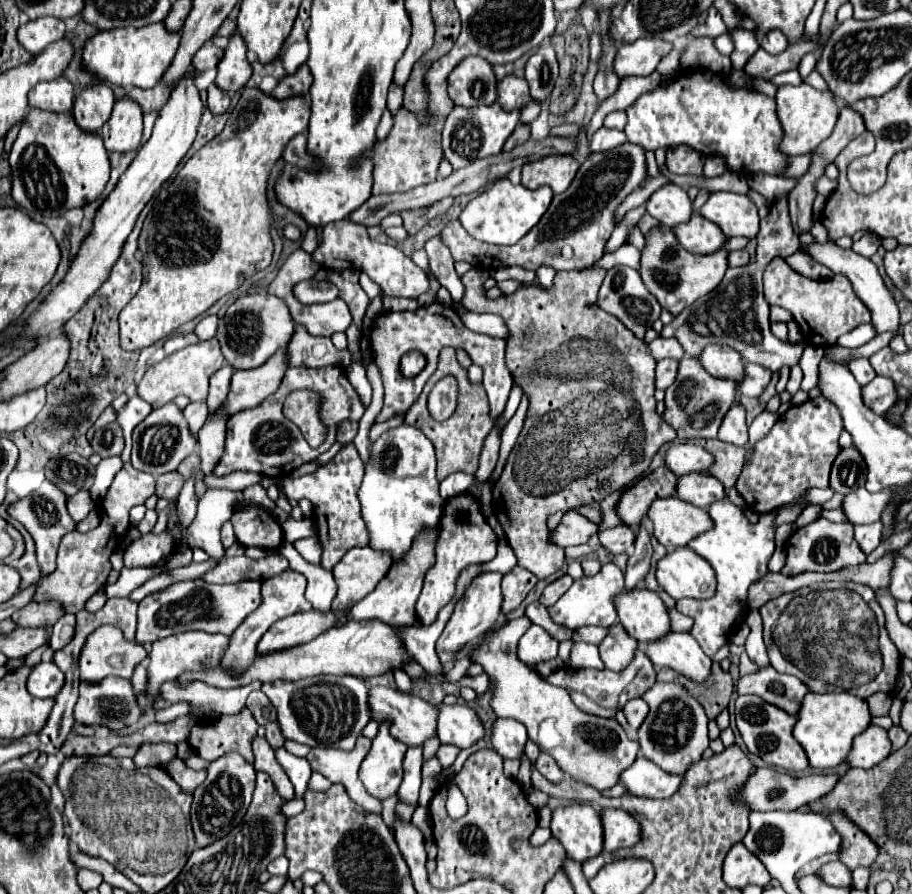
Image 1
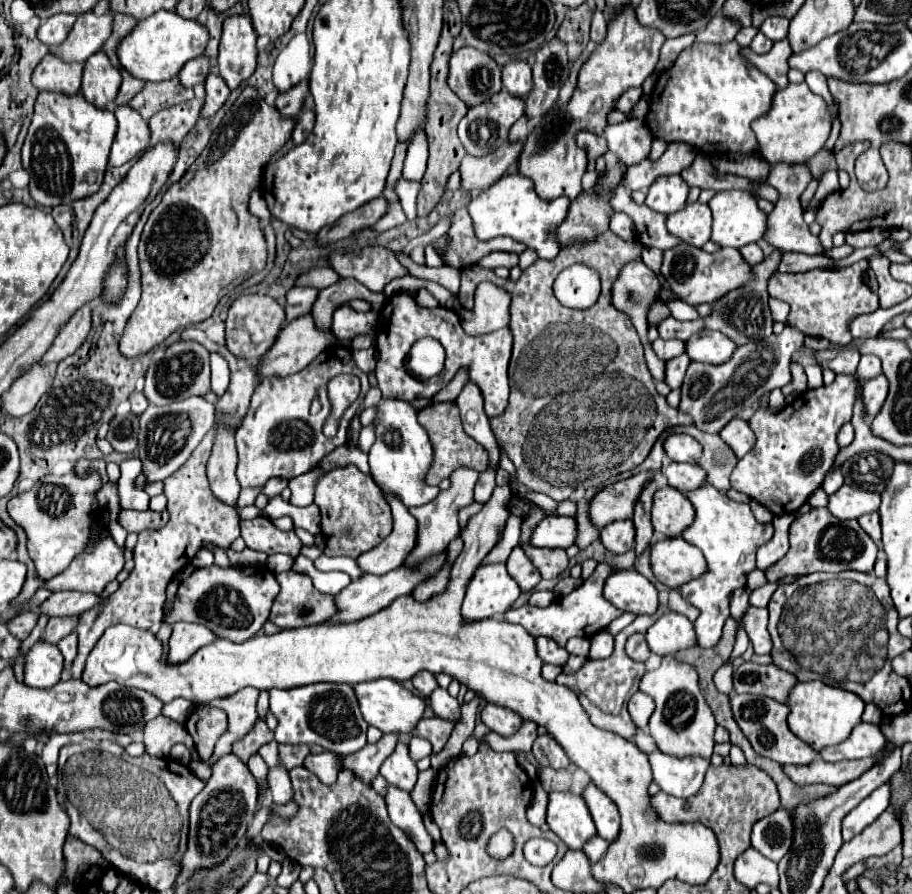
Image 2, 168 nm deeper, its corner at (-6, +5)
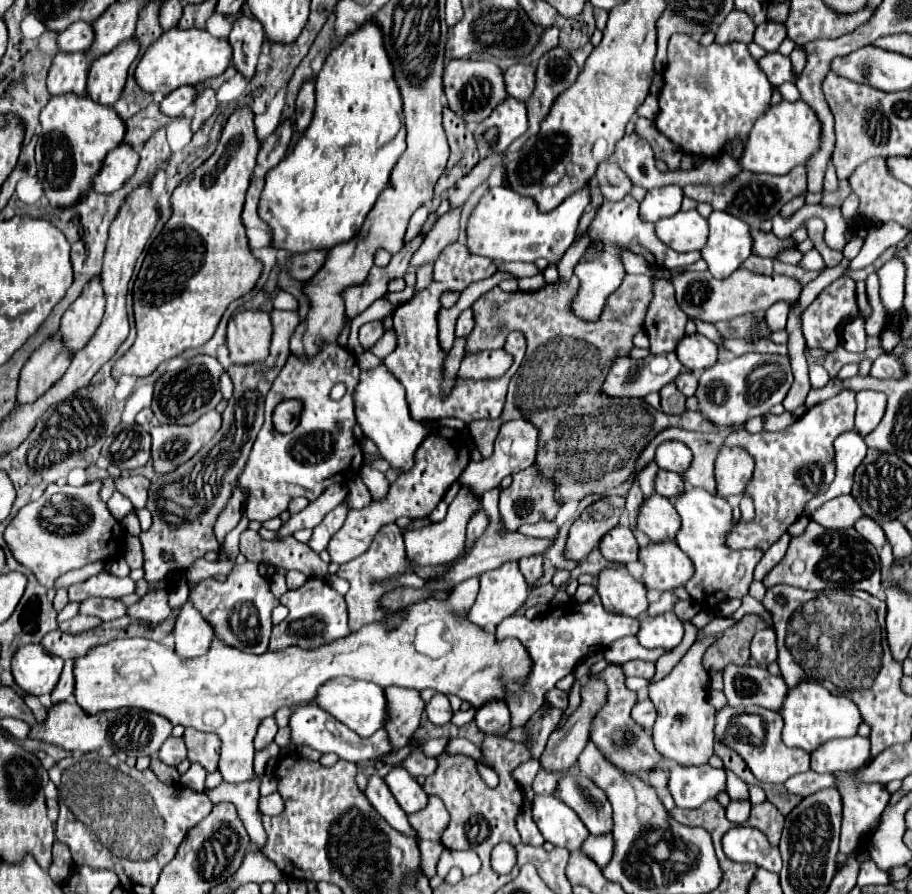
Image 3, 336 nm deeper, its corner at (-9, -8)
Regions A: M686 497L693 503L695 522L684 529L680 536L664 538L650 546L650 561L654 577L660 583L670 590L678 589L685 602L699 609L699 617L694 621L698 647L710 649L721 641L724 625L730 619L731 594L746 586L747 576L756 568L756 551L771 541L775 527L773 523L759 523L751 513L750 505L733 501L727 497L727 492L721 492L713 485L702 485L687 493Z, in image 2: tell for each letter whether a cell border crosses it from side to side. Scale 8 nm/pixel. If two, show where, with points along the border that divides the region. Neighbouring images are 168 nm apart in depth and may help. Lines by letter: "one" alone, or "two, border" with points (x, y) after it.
A: two, border (679, 536), (694, 544), (702, 553), (705, 571), (693, 580), (687, 581), (678, 590)

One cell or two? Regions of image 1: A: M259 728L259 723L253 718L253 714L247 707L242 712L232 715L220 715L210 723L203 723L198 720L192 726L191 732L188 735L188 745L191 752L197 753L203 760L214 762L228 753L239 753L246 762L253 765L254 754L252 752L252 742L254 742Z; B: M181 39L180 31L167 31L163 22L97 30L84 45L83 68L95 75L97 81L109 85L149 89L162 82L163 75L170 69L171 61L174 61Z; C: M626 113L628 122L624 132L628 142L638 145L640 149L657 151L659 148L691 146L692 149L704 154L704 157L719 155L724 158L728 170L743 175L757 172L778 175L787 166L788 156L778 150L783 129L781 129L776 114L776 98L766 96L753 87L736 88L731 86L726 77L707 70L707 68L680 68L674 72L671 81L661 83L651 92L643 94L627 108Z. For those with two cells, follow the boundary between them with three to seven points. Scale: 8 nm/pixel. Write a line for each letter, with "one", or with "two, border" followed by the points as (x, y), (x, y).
A: one
B: one
C: one

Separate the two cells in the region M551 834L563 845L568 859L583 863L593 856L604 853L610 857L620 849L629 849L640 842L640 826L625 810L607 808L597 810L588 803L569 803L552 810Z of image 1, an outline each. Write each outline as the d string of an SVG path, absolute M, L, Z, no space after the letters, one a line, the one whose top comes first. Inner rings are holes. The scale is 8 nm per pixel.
M571 802L552 810L549 829L572 861L583 863L603 853L600 810L588 803Z
M607 808L600 811L603 825L603 853L610 857L620 849L629 849L640 842L640 826L625 810Z

